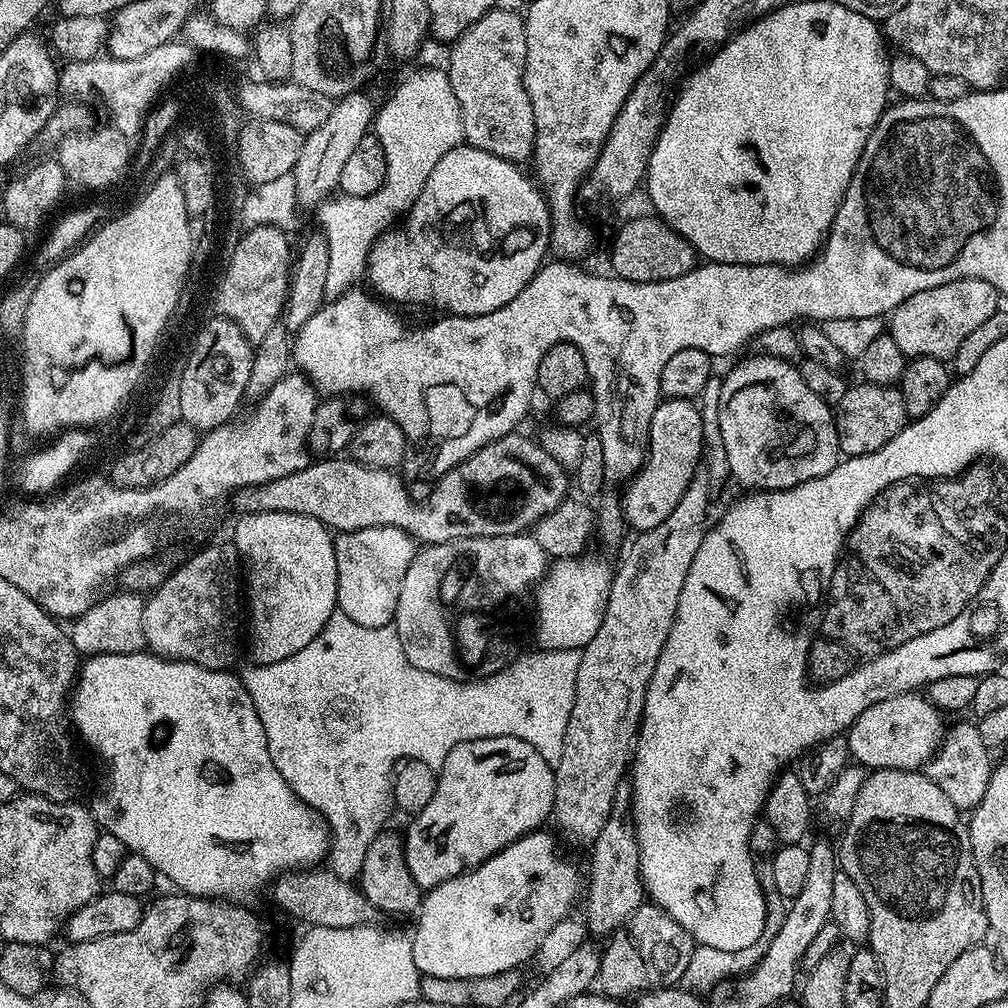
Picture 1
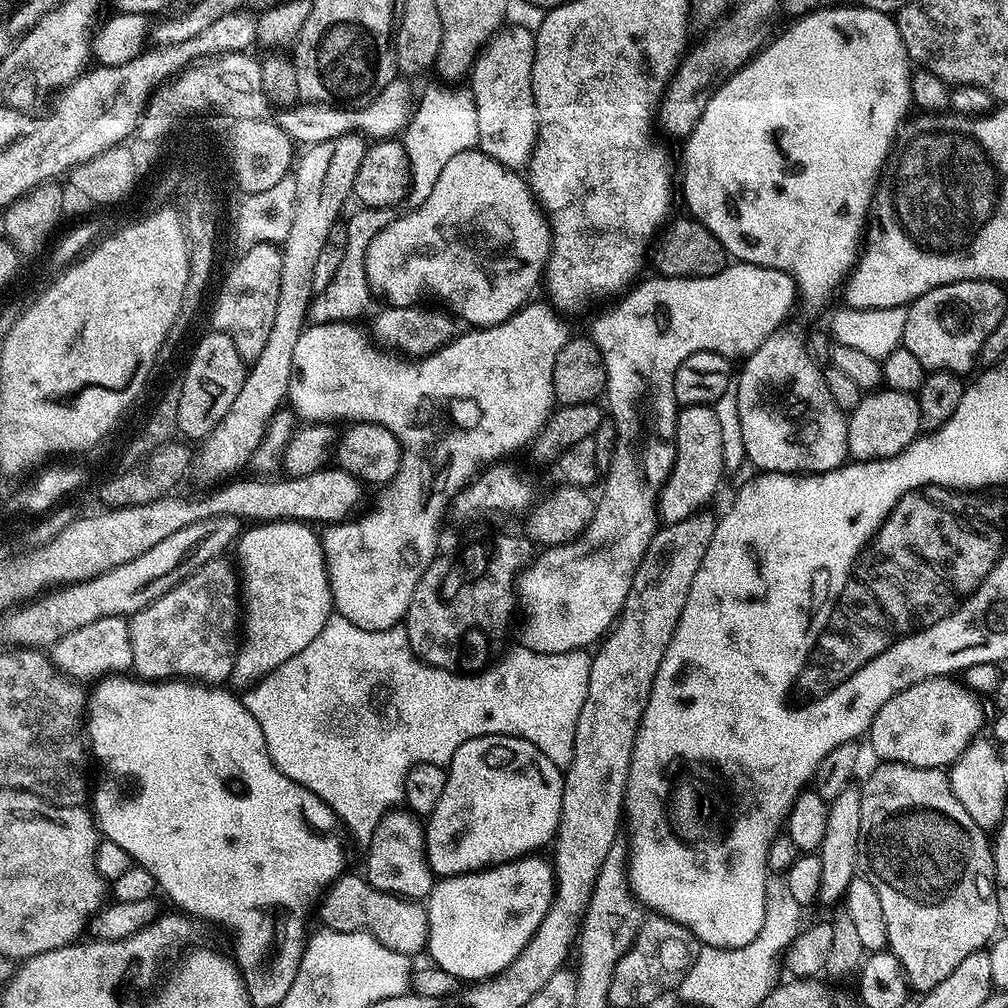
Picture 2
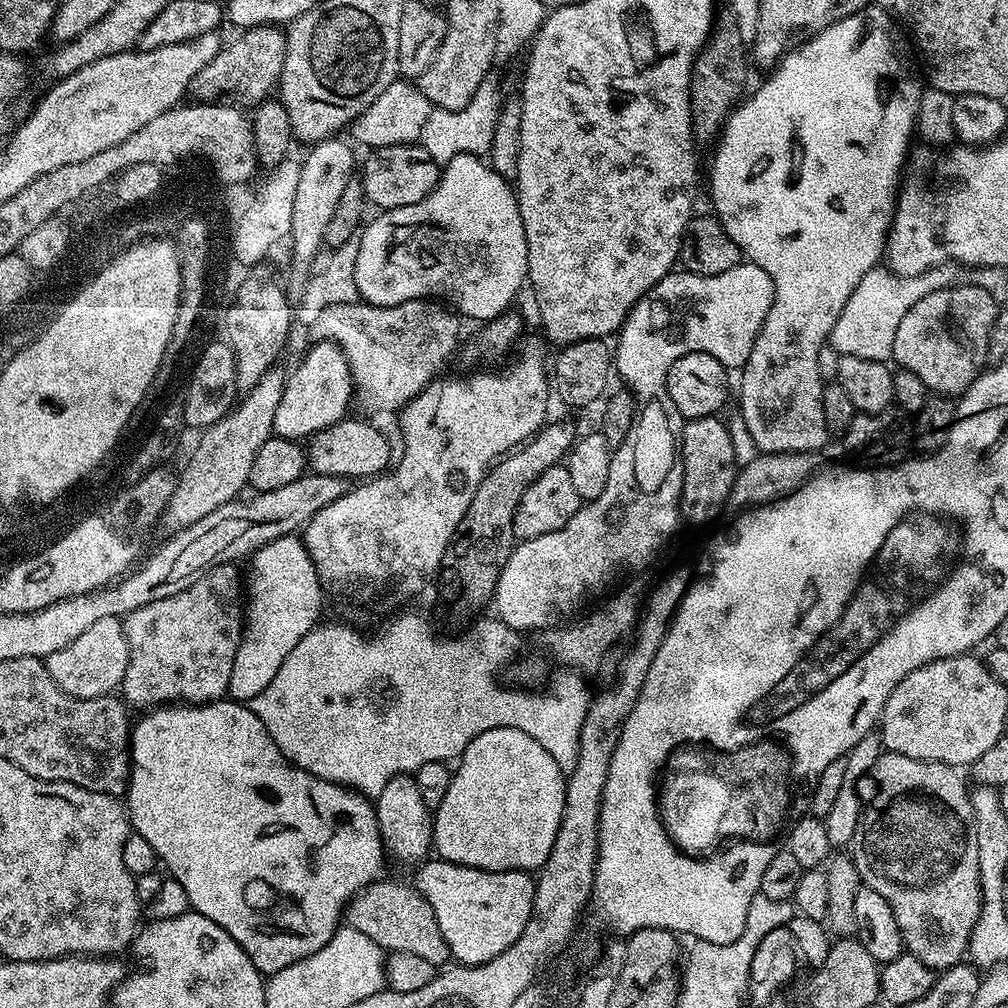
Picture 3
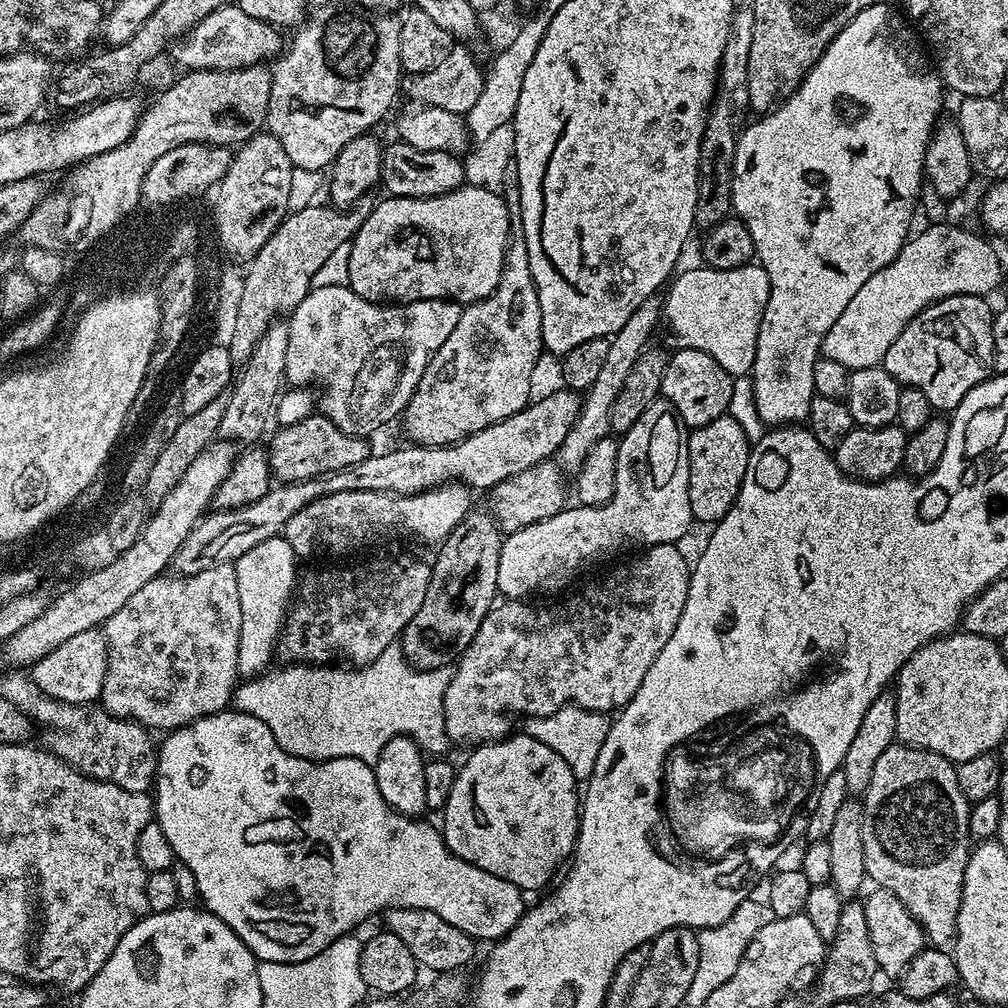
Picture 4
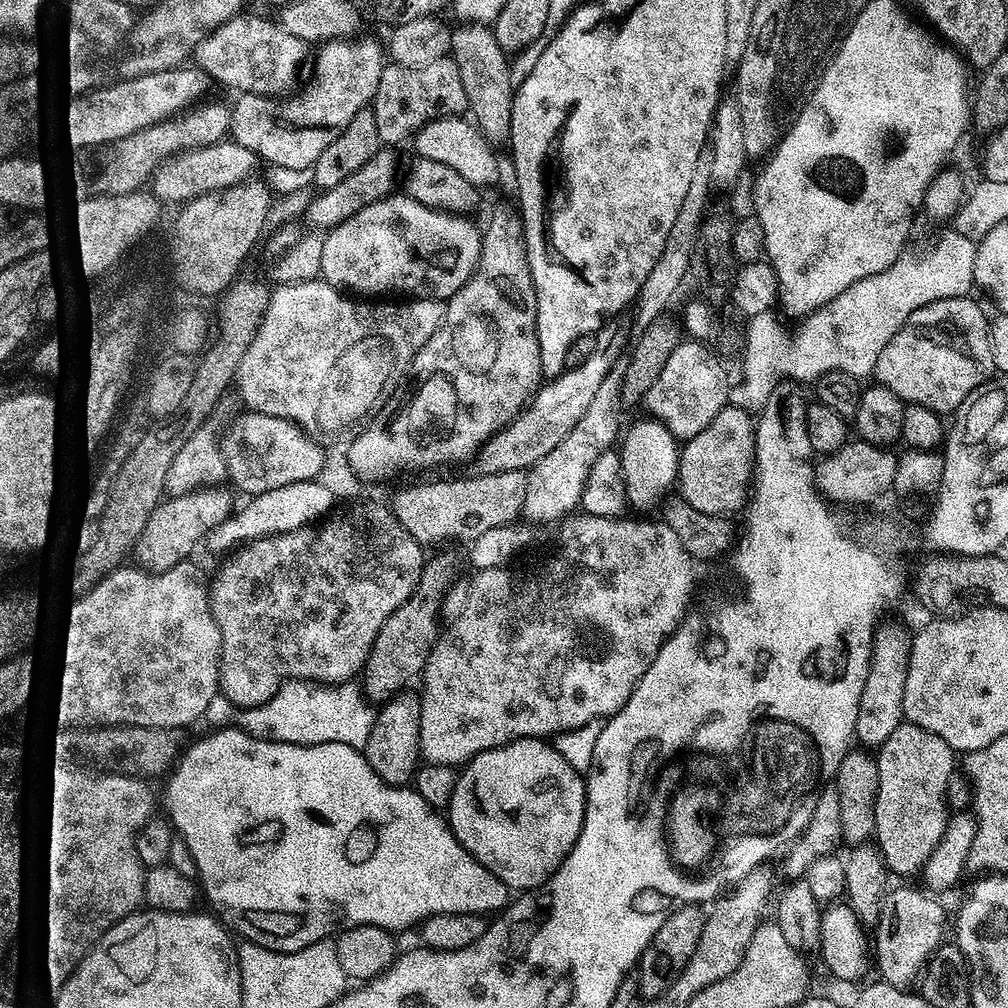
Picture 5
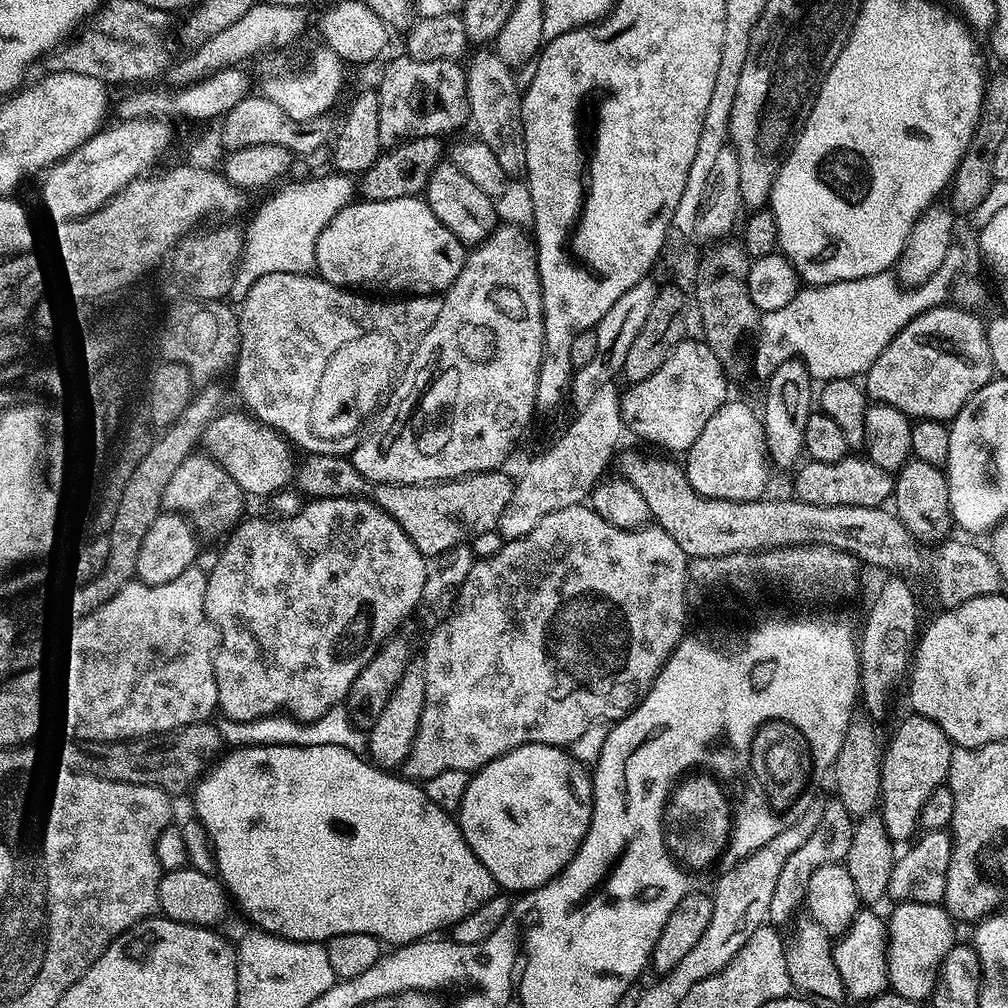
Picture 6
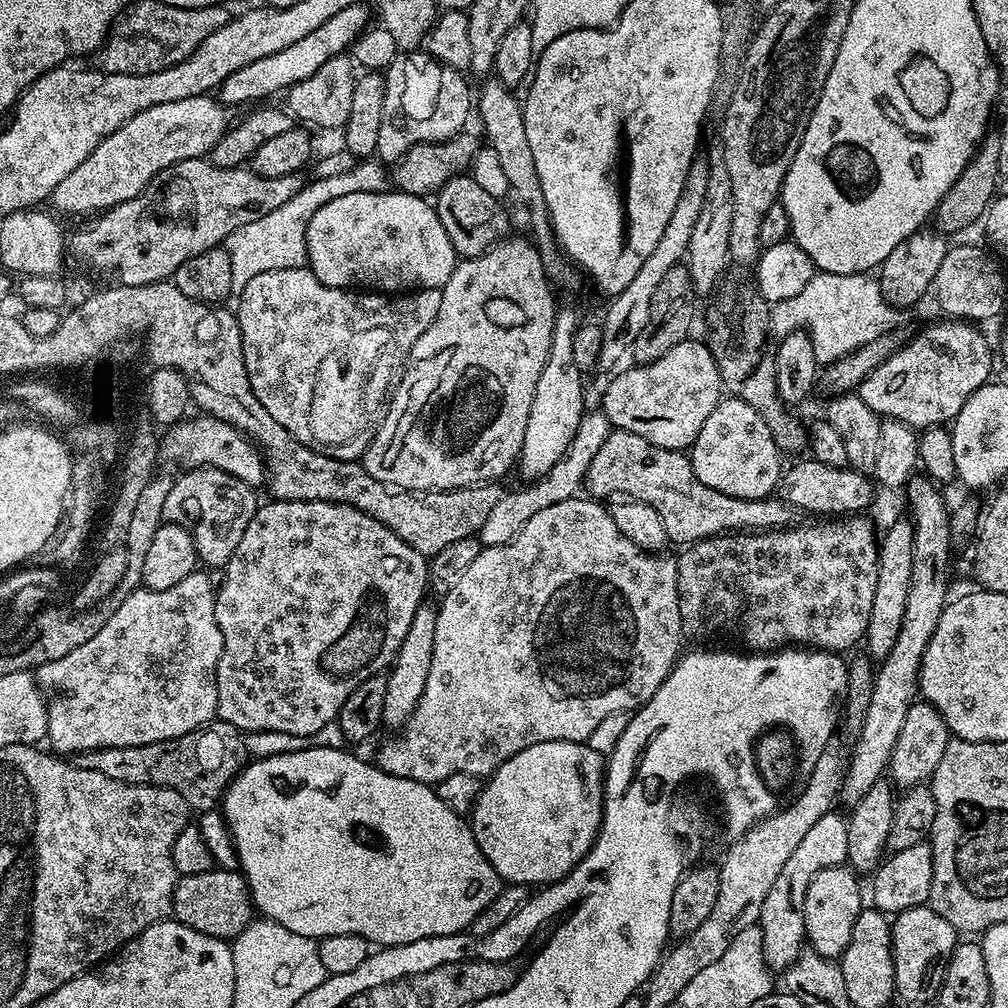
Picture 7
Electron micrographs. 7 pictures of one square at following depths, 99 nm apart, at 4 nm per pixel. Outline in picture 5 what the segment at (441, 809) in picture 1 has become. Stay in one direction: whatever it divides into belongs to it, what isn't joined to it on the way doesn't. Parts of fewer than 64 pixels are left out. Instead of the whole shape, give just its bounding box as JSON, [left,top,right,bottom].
[446,738,585,890]

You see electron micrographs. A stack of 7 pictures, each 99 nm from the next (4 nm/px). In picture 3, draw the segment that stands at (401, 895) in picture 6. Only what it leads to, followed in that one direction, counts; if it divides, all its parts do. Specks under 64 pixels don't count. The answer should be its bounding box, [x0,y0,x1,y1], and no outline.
[127,698,536,974]

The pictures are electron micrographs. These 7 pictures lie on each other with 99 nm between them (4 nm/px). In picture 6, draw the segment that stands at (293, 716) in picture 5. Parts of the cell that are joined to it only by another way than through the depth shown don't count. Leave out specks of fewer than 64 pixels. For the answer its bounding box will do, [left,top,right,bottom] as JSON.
[218,706,366,754]

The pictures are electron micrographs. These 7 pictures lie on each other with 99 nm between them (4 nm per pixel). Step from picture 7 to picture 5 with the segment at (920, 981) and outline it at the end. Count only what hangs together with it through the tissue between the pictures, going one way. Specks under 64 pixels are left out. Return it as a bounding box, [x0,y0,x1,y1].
[874,888,945,989]

